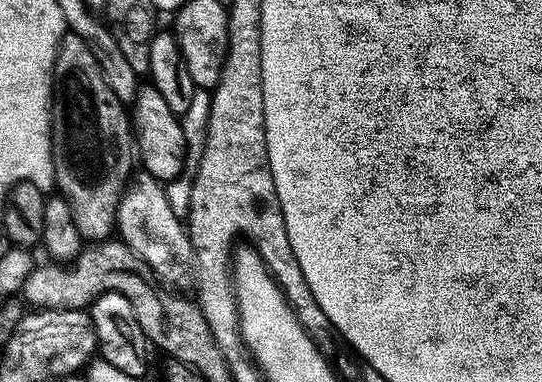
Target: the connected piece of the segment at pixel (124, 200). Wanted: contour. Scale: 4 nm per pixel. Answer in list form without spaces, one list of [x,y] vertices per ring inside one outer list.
[[[138,173],[121,195],[121,203],[117,205],[115,230],[120,241],[124,242],[129,251],[136,254],[148,269],[150,266],[162,283],[165,281],[173,286],[185,286],[189,282],[190,285],[195,278],[193,245],[188,229],[183,225],[182,219],[181,222],[177,219],[165,190],[166,187],[150,174]]]

